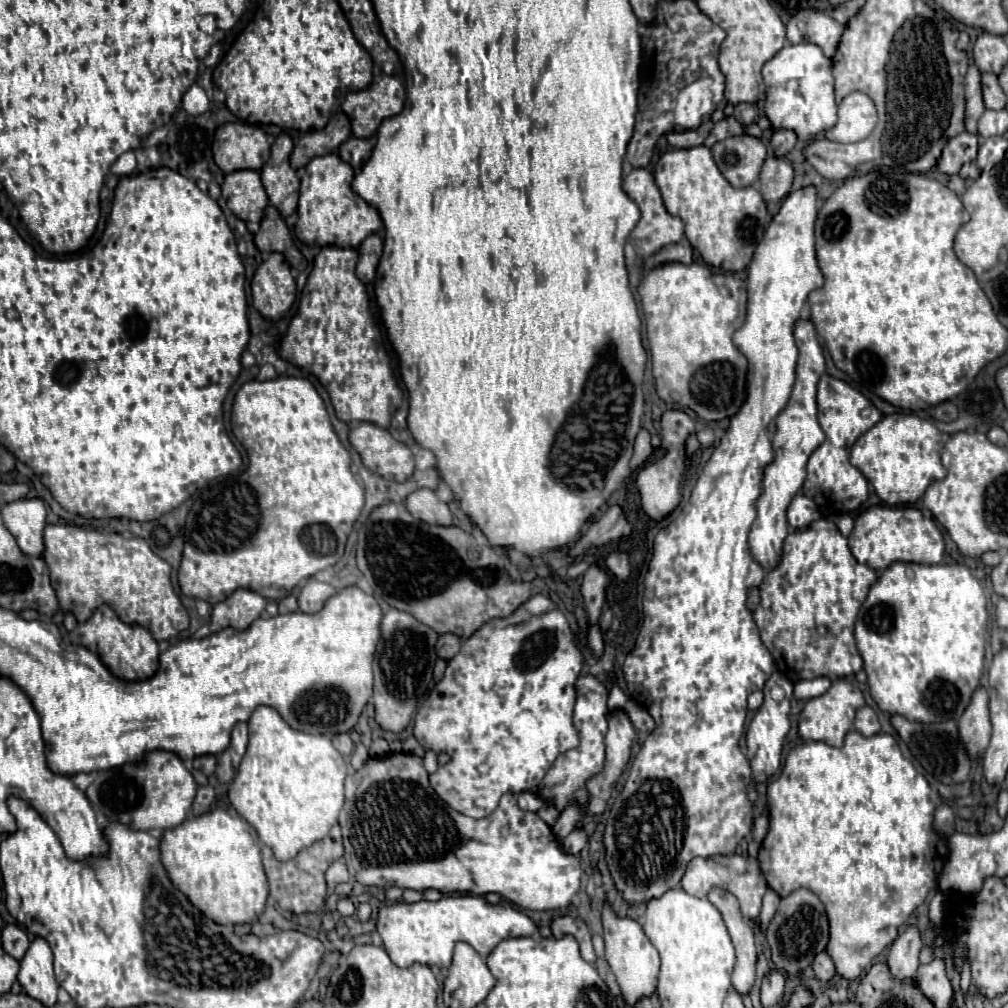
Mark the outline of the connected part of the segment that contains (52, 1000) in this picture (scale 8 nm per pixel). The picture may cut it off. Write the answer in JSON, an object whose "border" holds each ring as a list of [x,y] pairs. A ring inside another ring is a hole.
{"border":[[[34,939],[30,949],[26,951],[20,963],[18,981],[24,987],[24,991],[36,1001],[42,1001],[42,1005],[56,1005],[58,983],[52,971],[52,949],[44,939]]]}

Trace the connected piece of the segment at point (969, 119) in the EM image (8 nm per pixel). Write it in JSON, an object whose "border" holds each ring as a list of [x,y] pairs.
{"border":[[[970,65],[966,73],[966,131],[976,133],[976,123],[986,111],[982,103],[982,91],[980,91],[980,69],[976,65]]]}

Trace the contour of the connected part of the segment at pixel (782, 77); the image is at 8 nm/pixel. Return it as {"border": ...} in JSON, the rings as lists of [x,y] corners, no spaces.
{"border":[[[810,43],[786,45],[762,67],[766,85],[764,113],[774,131],[790,129],[800,141],[812,141],[816,135],[836,125],[836,101],[832,61],[826,59],[820,47]]]}

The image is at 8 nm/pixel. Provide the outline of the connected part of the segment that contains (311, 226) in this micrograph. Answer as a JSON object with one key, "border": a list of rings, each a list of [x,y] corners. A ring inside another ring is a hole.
{"border":[[[336,153],[314,157],[302,175],[300,203],[298,203],[298,223],[296,237],[308,245],[336,245],[356,249],[368,235],[382,229],[382,219],[376,209],[372,209],[362,197],[352,193],[352,167],[344,163]]]}

